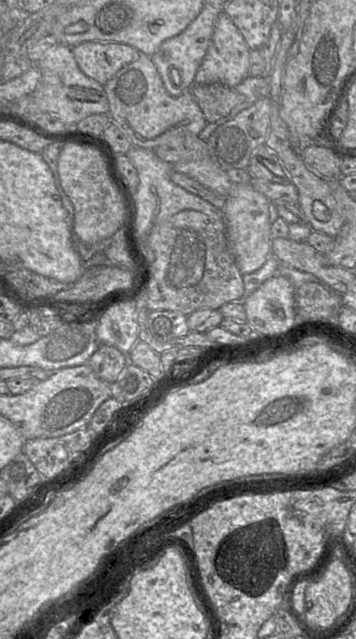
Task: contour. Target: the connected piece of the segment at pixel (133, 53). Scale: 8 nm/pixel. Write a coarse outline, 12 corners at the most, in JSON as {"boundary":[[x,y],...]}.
{"boundary":[[118,42],[71,48],[81,71],[102,85],[141,55]]}

